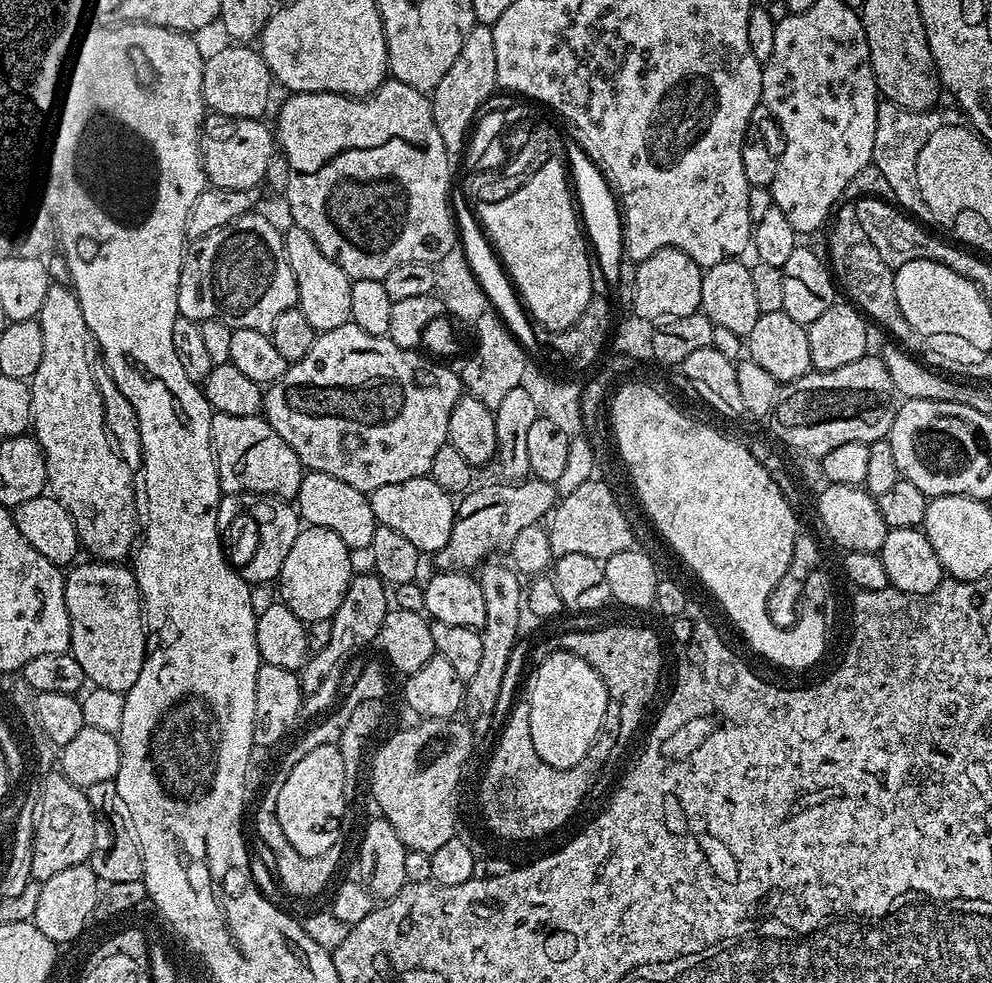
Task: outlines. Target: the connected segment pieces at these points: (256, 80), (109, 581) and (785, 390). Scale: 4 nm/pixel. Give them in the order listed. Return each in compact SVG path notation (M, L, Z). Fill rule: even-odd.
M252 46L220 48L202 64L202 100L213 113L224 118L237 116L255 120L268 108L268 91L274 88L272 73L264 64L259 51Z
M88 563L92 564L69 567L64 578L66 610L70 614L70 651L95 687L127 694L138 682L138 674L142 674L146 655L146 621L138 582L131 567L123 563Z
M869 354L850 362L850 366L838 366L838 370L829 372L813 370L794 382L781 384L770 420L776 423L776 436L782 443L805 452L808 458L819 458L842 442L870 445L885 439L897 407L898 393L890 382L890 370L879 355Z

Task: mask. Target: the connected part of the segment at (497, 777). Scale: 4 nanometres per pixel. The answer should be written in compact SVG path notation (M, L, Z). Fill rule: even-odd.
M520 693L490 756L480 782L478 796L482 814L493 834L504 840L532 840L562 827L589 795L598 769L620 744L621 707L609 699L603 724L587 756L570 768L552 767L543 762L534 747L530 729L530 700Z

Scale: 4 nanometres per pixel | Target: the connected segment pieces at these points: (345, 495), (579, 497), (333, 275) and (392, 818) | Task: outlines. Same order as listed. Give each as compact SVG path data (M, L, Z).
M305 471L294 504L305 525L334 530L334 534L338 534L338 538L342 538L350 550L371 549L374 530L378 526L374 510L370 510L368 496L362 490L354 490L350 482L342 482L342 478L334 478L330 474Z
M599 478L582 482L578 490L560 496L556 507L550 513L546 527L553 557L586 554L603 562L609 560L614 554L633 547L634 544L627 514L620 509L611 486L603 484Z
M292 226L289 232L283 233L284 257L290 264L290 270L296 279L298 290L298 306L302 314L306 314L306 322L314 326L317 334L338 330L338 326L349 323L350 314L350 290L353 279L338 266L338 262L330 262L322 250L318 250L318 242L306 234L306 230Z
M460 718L447 720L425 720L413 728L404 728L396 732L376 752L372 760L372 796L380 807L379 815L398 830L408 851L422 850L433 853L450 838L457 835L456 829L456 791L460 788L460 775L464 772L464 763L472 756L472 728L463 724Z

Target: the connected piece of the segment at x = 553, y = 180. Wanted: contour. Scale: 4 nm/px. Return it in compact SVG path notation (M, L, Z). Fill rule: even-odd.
M552 160L544 164L516 196L503 200L501 204L484 204L475 212L476 218L488 237L496 255L500 257L525 309L531 319L541 329L548 328L549 333L566 330L586 310L586 302L590 302L592 283L588 273L588 260L584 260L584 244L580 244L580 216L577 205L564 192L566 172L560 172L560 163Z

